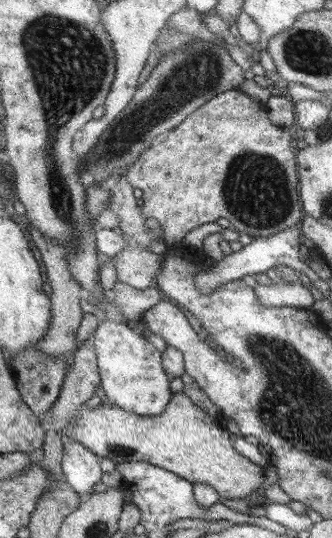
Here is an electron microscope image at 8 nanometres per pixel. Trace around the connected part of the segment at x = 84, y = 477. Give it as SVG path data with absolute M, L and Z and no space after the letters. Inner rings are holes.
M65 438L61 461L65 480L81 496L86 498L93 494L93 486L99 484L101 470L97 466L95 453L89 452L80 442Z

